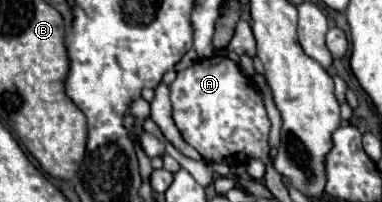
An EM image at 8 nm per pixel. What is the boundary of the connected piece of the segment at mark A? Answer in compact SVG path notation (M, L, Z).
M214 55L180 71L170 85L170 101L182 137L208 163L244 165L250 159L268 159L270 119L252 79L232 59Z

